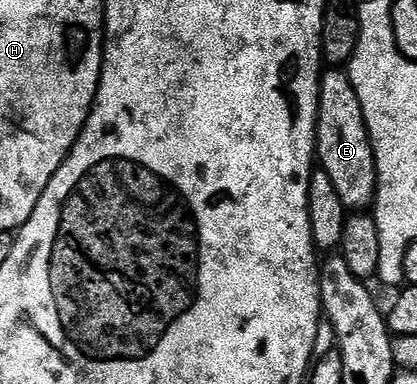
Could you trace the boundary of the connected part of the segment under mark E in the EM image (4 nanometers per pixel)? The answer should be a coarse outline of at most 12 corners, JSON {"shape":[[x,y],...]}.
{"shape":[[320,76],[316,159],[345,208],[376,197],[374,149],[358,93]]}

